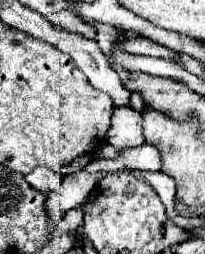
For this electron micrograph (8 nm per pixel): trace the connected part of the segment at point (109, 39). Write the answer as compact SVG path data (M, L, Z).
M86 17L80 18L82 21L88 23L89 25L92 25L92 27L96 29L96 42L98 44L98 47L109 59L115 39L118 36L118 32L110 25L94 21L92 19L86 19Z

